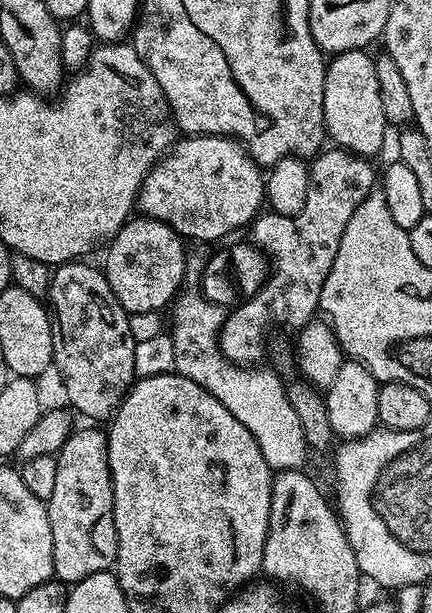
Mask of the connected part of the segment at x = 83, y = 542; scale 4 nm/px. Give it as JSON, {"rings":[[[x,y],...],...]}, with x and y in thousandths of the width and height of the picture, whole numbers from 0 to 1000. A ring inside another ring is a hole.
{"rings":[[[174,698],[148,721],[130,744],[130,790],[120,799],[120,814],[106,819],[111,853],[120,860],[120,918],[125,941],[146,951],[178,951],[204,945],[204,938],[248,933],[273,914],[273,881],[264,852],[264,803],[259,775],[250,755],[250,723],[245,706],[234,698]]]}

